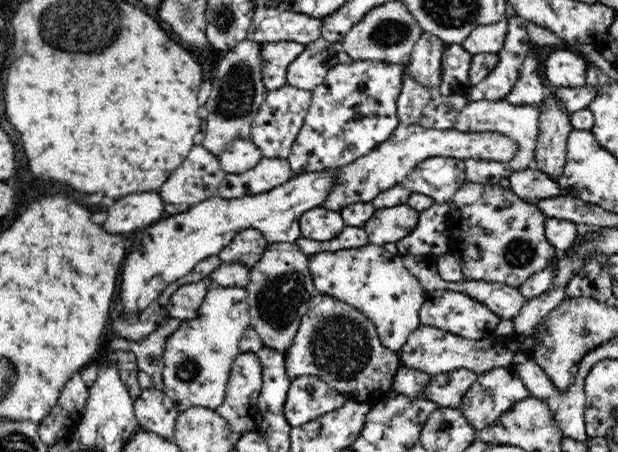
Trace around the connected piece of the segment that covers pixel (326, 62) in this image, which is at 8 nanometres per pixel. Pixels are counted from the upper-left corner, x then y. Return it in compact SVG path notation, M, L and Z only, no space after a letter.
M323 37L304 45L304 51L288 66L287 85L299 90L317 88L338 63L338 52L333 46L334 43Z

